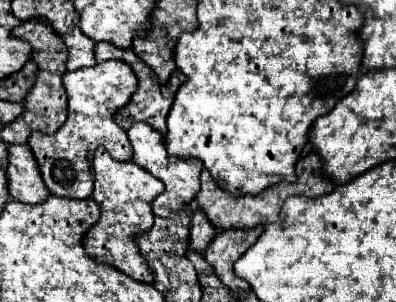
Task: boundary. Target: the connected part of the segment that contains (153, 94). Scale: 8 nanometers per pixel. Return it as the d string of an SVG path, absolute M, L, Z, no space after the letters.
M108 42L96 44L96 60L98 60L98 62L106 62L106 60L122 60L122 62L130 64L130 66L134 68L136 76L138 76L138 90L136 90L136 94L132 96L130 104L124 106L122 110L118 110L118 114L116 114L116 124L118 124L120 128L128 130L128 126L132 126L132 122L146 122L146 124L150 124L154 130L164 132L164 118L168 116L168 110L172 108L176 90L178 90L180 84L184 82L184 76L180 74L180 70L176 70L176 72L170 76L168 84L160 84L158 78L156 78L156 74L154 74L154 70L152 70L150 66L146 66L146 64L144 64L144 62L130 50L130 48L128 48L128 50L122 50L122 48L116 48L116 46L108 44Z

